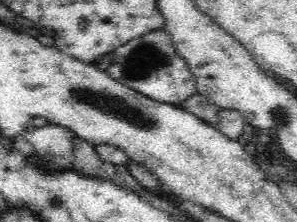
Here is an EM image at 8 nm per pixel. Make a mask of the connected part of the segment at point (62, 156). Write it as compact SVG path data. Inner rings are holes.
M51 123L23 133L23 137L33 145L34 155L40 157L41 162L45 162L45 166L55 172L75 169L73 153L75 136L76 134L69 128Z

